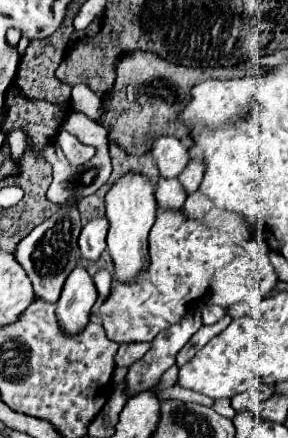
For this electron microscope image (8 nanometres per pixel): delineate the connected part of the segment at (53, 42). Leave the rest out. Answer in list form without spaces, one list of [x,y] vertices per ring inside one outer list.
[[[64,17],[64,23],[60,25],[60,31],[56,31],[56,35],[50,35],[48,39],[30,41],[26,55],[18,67],[18,75],[16,75],[16,85],[26,99],[44,99],[44,101],[50,101],[54,105],[64,105],[70,99],[72,87],[54,79],[54,71],[64,55],[68,39],[70,39],[70,29],[72,29],[72,23],[70,23],[70,19],[66,21],[66,17]]]

